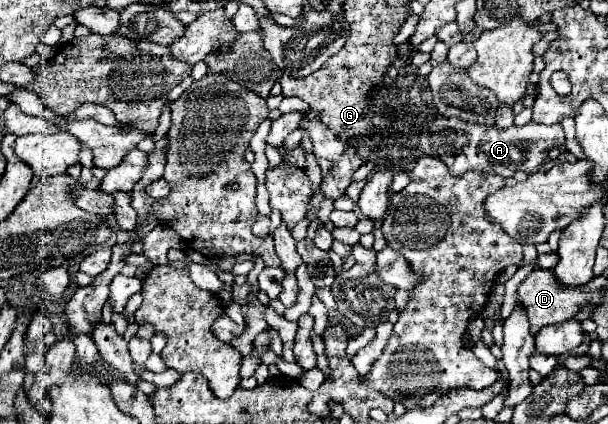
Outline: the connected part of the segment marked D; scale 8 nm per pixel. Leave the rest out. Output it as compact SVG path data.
M537 268L533 270L517 288L517 304L525 310L527 318L529 318L529 326L531 326L531 334L533 338L537 336L537 332L543 328L543 326L551 326L551 324L561 324L565 320L571 320L575 316L575 310L581 310L585 304L591 304L589 296L589 286L581 286L579 290L575 288L567 288L567 286L561 286L557 280L555 280L555 274L551 270L543 270L543 268Z

